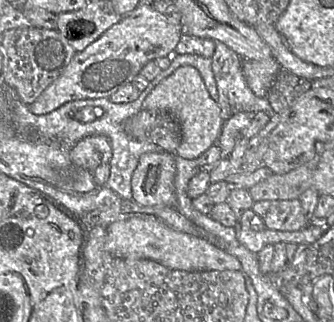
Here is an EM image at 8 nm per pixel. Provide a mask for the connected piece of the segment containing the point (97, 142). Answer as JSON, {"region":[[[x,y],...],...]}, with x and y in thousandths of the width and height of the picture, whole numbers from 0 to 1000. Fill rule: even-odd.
{"region":[[[305,419],[251,425],[210,469],[213,500],[272,537],[299,512],[323,509],[332,488],[326,435]]]}

